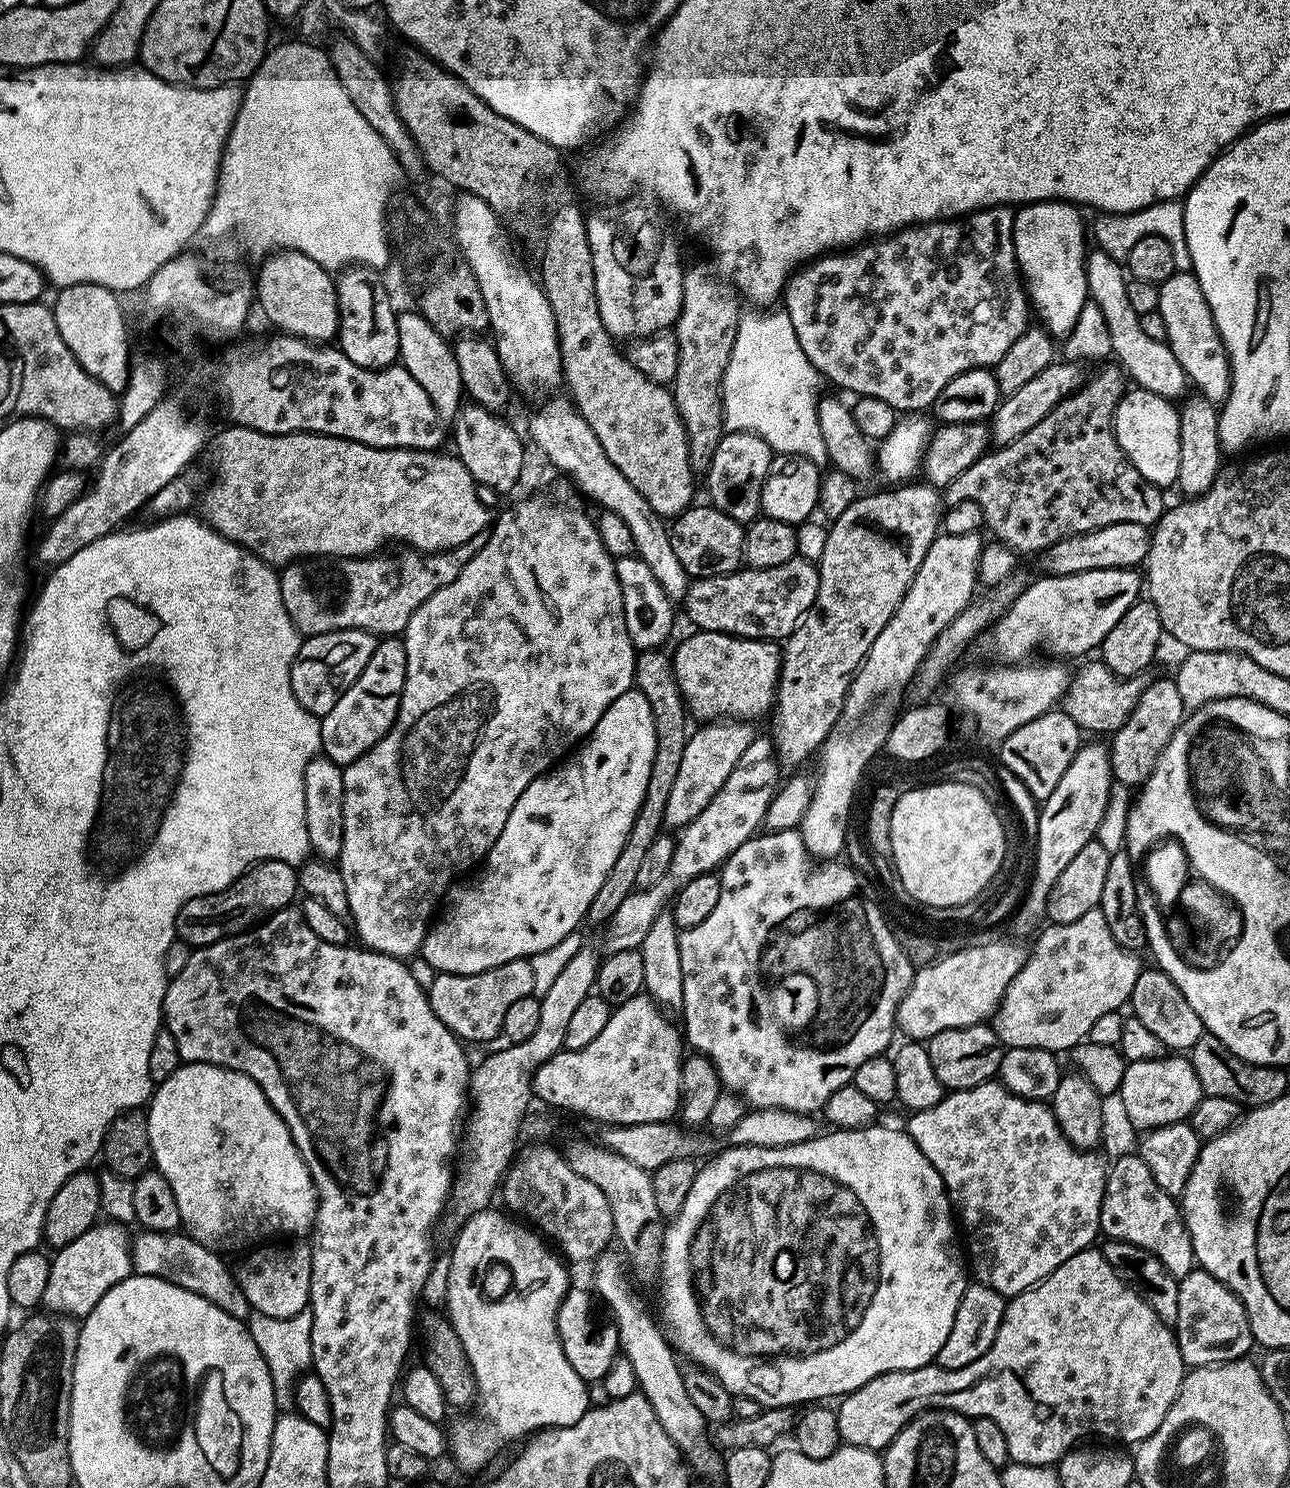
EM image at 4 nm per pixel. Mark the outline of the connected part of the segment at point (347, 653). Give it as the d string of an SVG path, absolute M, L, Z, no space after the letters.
M360 628L327 632L307 637L300 645L300 652L292 664L292 689L294 698L310 714L323 717L330 714L334 702L342 698L342 694L356 681L358 674L370 662L370 654L374 654L377 637Z

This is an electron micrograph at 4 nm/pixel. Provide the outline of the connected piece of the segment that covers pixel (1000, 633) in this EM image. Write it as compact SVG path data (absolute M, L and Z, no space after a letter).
M1099 568L1098 570L1082 570L1078 574L1066 574L1065 576L1054 576L1051 574L1045 574L1041 580L1033 579L1027 587L1022 590L1018 598L1014 599L1014 602L1002 614L999 621L997 621L990 629L990 636L992 640L996 643L996 648L1000 651L1001 661L1004 662L1020 662L1028 656L1032 651L1035 650L1039 644L1045 644L1050 651L1054 652L1055 657L1064 658L1060 656L1084 656L1087 652L1095 653L1099 649L1100 643L1106 638L1106 634L1110 634L1110 630L1114 630L1114 626L1118 626L1118 622L1122 622L1122 614L1126 614L1126 610L1130 610L1130 606L1135 604L1137 600L1141 599L1142 596L1142 576L1139 571L1130 568Z

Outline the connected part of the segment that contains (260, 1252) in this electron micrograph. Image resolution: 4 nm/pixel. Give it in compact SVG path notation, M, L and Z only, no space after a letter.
M296 1242L285 1243L288 1244L285 1248L257 1247L249 1251L243 1257L245 1260L234 1268L237 1285L249 1300L250 1308L261 1316L285 1320L294 1318L294 1314L309 1307L312 1249L307 1243L292 1243Z

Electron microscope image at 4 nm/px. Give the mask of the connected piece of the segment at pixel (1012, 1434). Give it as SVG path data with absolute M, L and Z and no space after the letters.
M1095 1247L1083 1248L1078 1254L1066 1258L1062 1266L1058 1266L1045 1280L1040 1280L1024 1292L1011 1297L1004 1305L1004 1316L996 1331L994 1342L986 1354L982 1354L977 1360L972 1360L961 1368L945 1368L935 1362L915 1368L914 1370L898 1370L897 1372L883 1372L875 1376L870 1382L866 1382L858 1390L848 1393L839 1401L840 1408L835 1409L840 1439L843 1443L859 1448L868 1448L871 1452L880 1452L888 1447L888 1443L901 1432L919 1412L942 1408L946 1412L960 1412L969 1418L985 1416L990 1422L998 1422L998 1430L1006 1434L1006 1450L1009 1461L1013 1464L1030 1464L1039 1468L1045 1466L1059 1465L1060 1460L1067 1452L1081 1443L1083 1436L1105 1436L1105 1441L1120 1442L1116 1440L1129 1440L1132 1446L1140 1443L1141 1440L1150 1438L1158 1426L1162 1426L1162 1418L1166 1418L1166 1410L1176 1401L1176 1395L1184 1381L1186 1365L1180 1347L1176 1341L1175 1331L1165 1324L1162 1318L1154 1311L1136 1289L1125 1284L1118 1273L1112 1269L1110 1262L1106 1262L1103 1251Z

